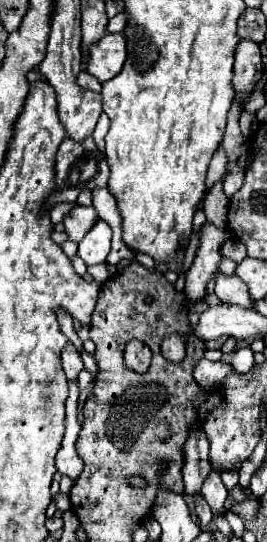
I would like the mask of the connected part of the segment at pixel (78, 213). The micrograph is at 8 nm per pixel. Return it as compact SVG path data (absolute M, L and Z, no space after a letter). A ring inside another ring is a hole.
M77 205L63 219L65 233L69 235L71 241L79 243L87 235L87 229L91 229L95 225L95 221L99 221L99 215L97 215L97 211L93 207L81 207L81 205Z

